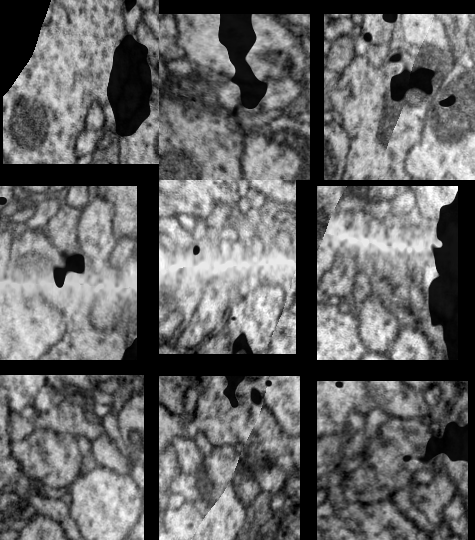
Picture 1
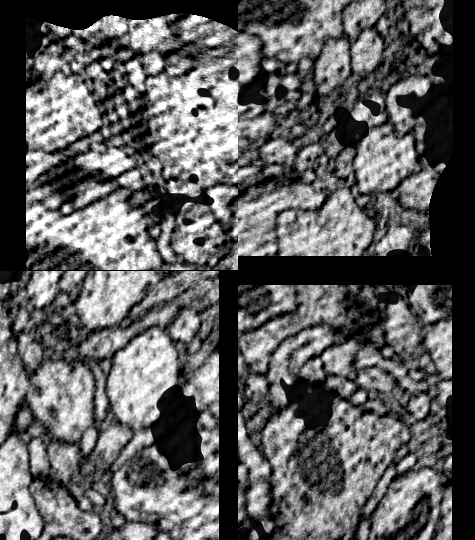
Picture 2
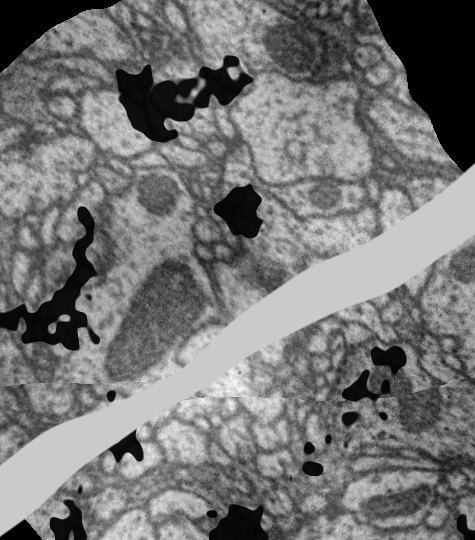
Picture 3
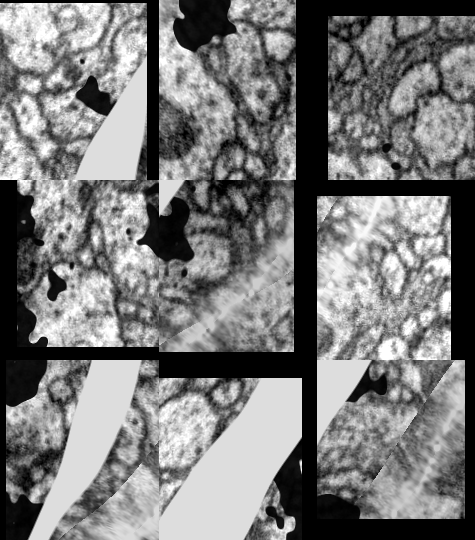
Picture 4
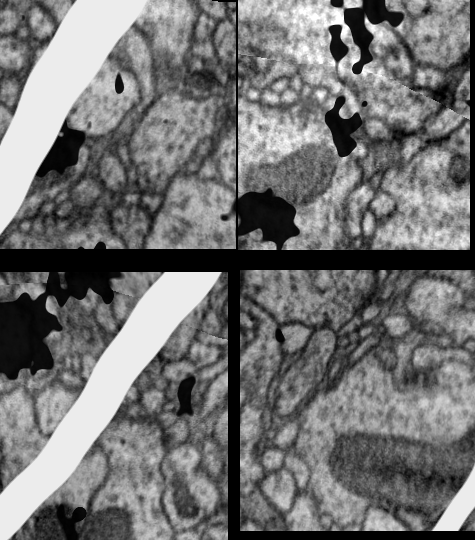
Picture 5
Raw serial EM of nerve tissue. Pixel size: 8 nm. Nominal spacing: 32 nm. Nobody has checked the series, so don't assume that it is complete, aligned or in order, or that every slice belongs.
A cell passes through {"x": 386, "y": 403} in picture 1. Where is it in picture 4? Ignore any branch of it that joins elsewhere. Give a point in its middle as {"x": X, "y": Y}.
{"x": 232, "y": 159}

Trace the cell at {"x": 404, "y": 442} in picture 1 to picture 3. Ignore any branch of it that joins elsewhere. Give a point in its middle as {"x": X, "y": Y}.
{"x": 52, "y": 392}

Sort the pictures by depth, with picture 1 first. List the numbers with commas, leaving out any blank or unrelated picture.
1, 2, 3, 4, 5

